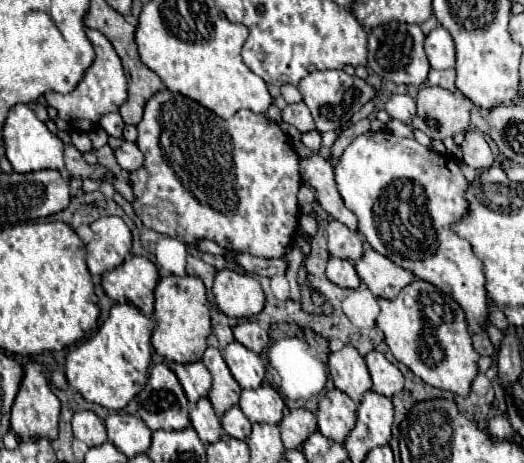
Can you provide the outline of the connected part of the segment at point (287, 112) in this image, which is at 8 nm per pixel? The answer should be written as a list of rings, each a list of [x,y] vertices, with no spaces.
[[[292,103],[292,105],[286,105],[286,109],[282,111],[282,121],[294,125],[298,131],[306,133],[306,131],[312,131],[314,129],[314,121],[312,121],[312,115],[308,111],[308,107],[304,103]]]

